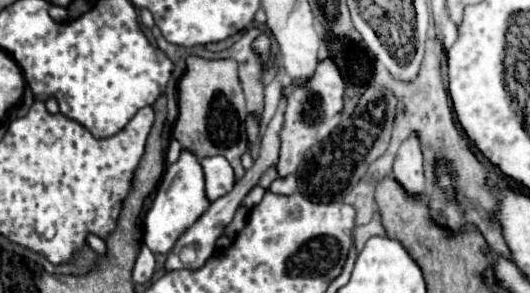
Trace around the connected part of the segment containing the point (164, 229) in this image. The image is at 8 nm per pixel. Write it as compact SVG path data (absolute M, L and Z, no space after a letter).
M183 150L181 158L175 164L169 164L163 174L163 180L157 188L153 206L149 208L149 212L145 216L143 242L155 254L169 254L171 248L175 246L179 234L183 234L183 230L191 228L195 224L195 220L207 210L207 206L209 206L209 202L207 202L207 196L203 190L203 168L199 166L199 158L195 158L193 154L187 154L187 150Z

